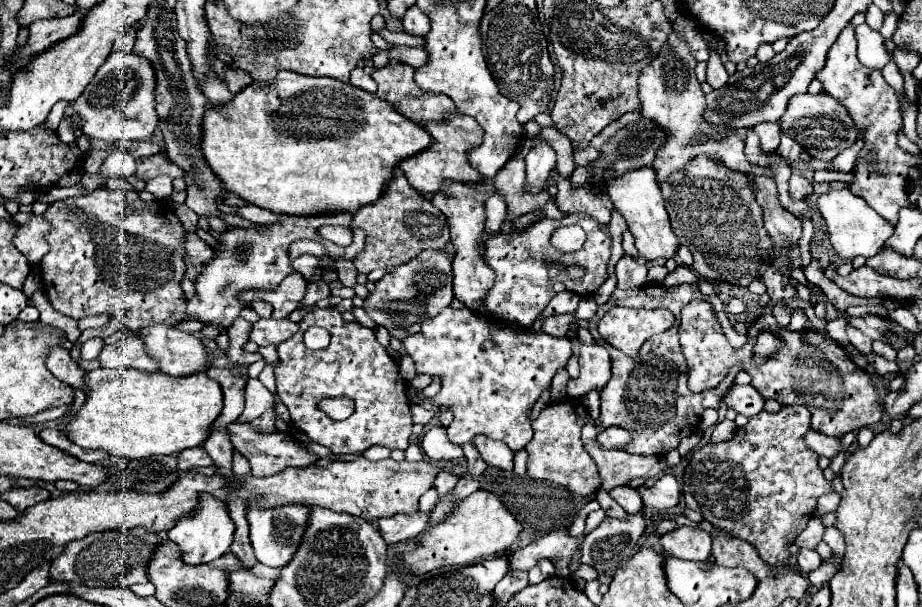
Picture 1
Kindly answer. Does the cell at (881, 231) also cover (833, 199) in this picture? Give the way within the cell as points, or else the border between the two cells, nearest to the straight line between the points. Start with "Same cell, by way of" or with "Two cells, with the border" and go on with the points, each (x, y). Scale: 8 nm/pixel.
Same cell, by way of (858, 214)

